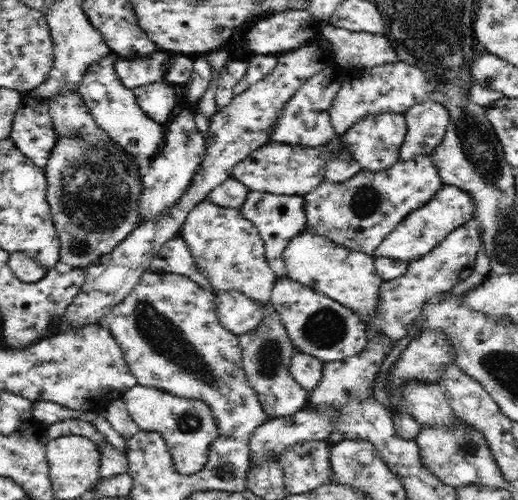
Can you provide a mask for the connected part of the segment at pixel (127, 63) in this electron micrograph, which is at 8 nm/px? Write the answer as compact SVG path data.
M153 50L147 55L135 57L119 56L117 73L128 88L163 82L171 67L174 52Z

